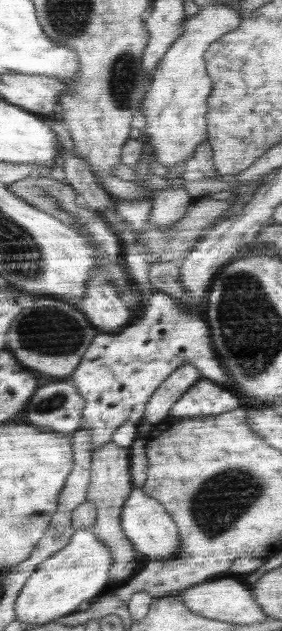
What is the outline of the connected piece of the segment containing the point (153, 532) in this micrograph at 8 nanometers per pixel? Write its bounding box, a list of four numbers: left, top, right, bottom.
[121,487,182,562]

